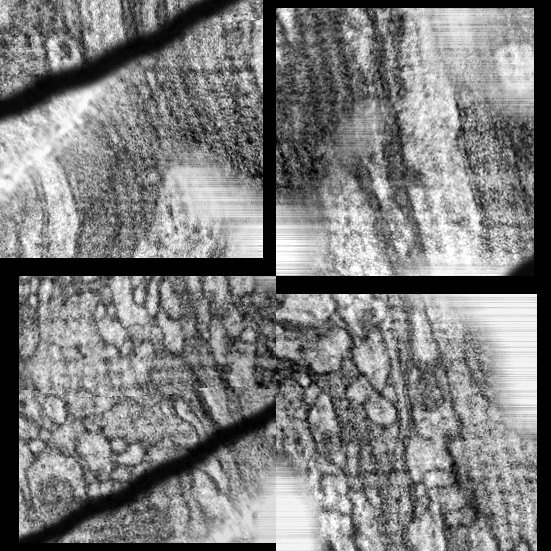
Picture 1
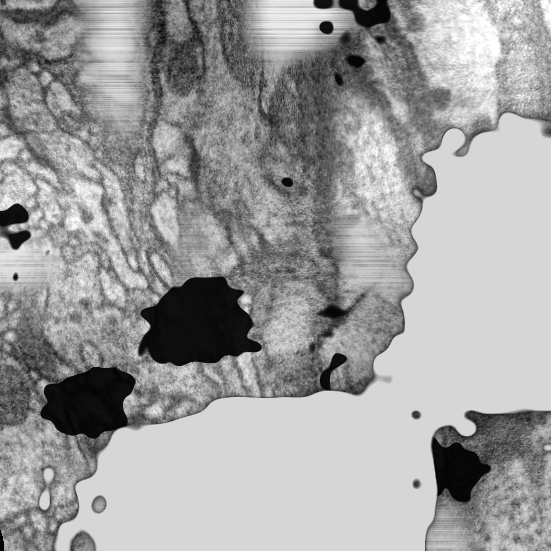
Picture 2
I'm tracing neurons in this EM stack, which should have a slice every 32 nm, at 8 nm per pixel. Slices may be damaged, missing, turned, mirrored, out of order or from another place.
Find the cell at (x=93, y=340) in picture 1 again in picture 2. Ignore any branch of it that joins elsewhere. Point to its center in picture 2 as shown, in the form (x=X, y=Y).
(x=75, y=309)

